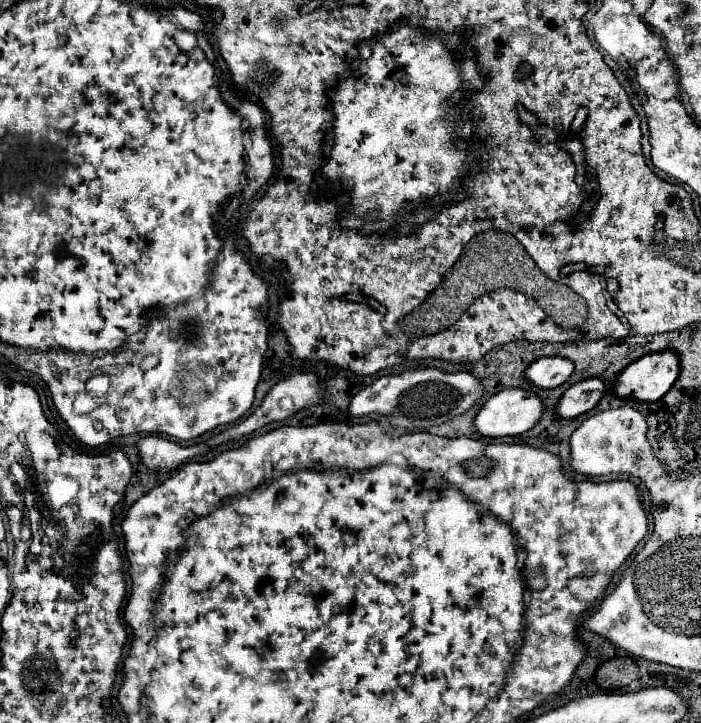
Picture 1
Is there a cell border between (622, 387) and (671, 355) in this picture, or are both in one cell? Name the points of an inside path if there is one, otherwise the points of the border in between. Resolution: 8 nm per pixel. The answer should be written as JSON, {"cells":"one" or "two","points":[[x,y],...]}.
{"cells":"one","points":[[628,387],[646,380]]}

